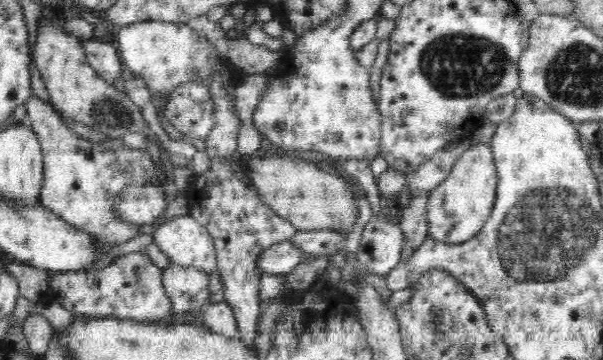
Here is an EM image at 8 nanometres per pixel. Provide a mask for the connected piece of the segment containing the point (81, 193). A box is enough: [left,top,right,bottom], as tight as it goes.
[20,94,163,255]

